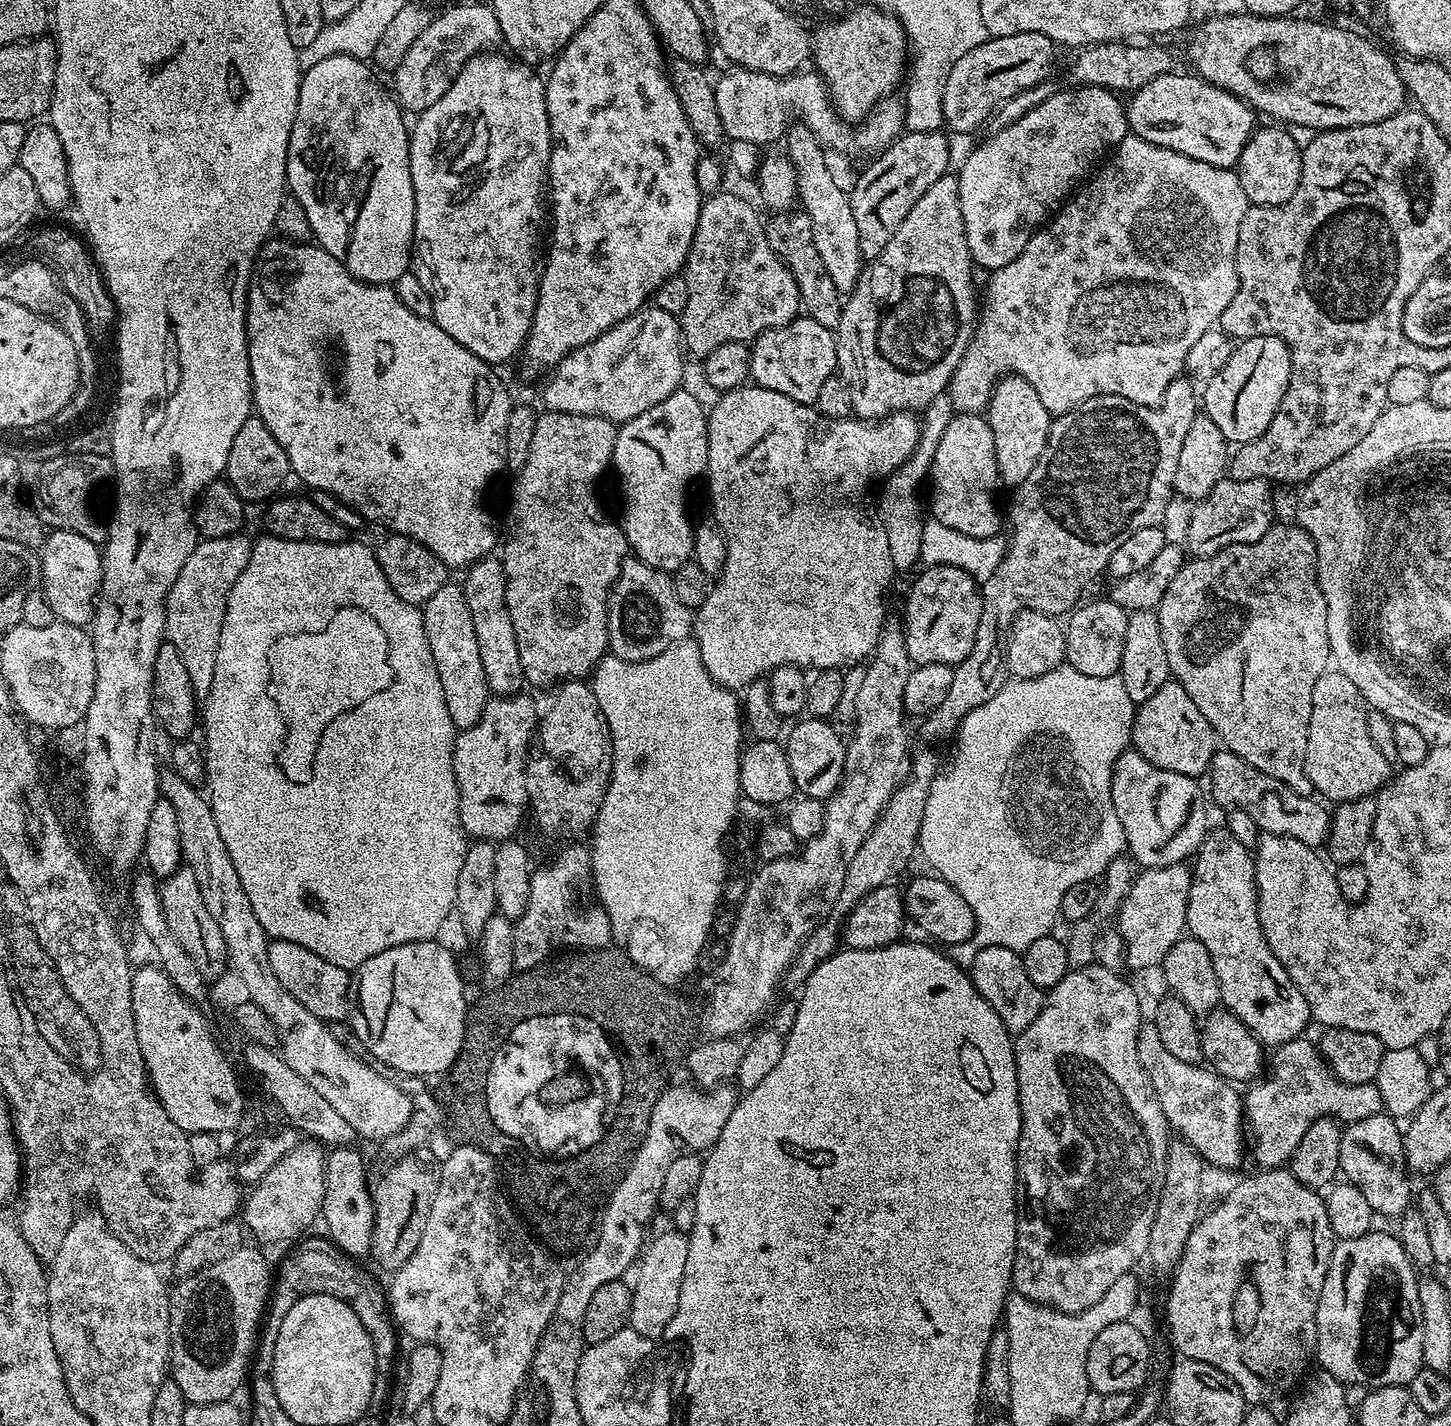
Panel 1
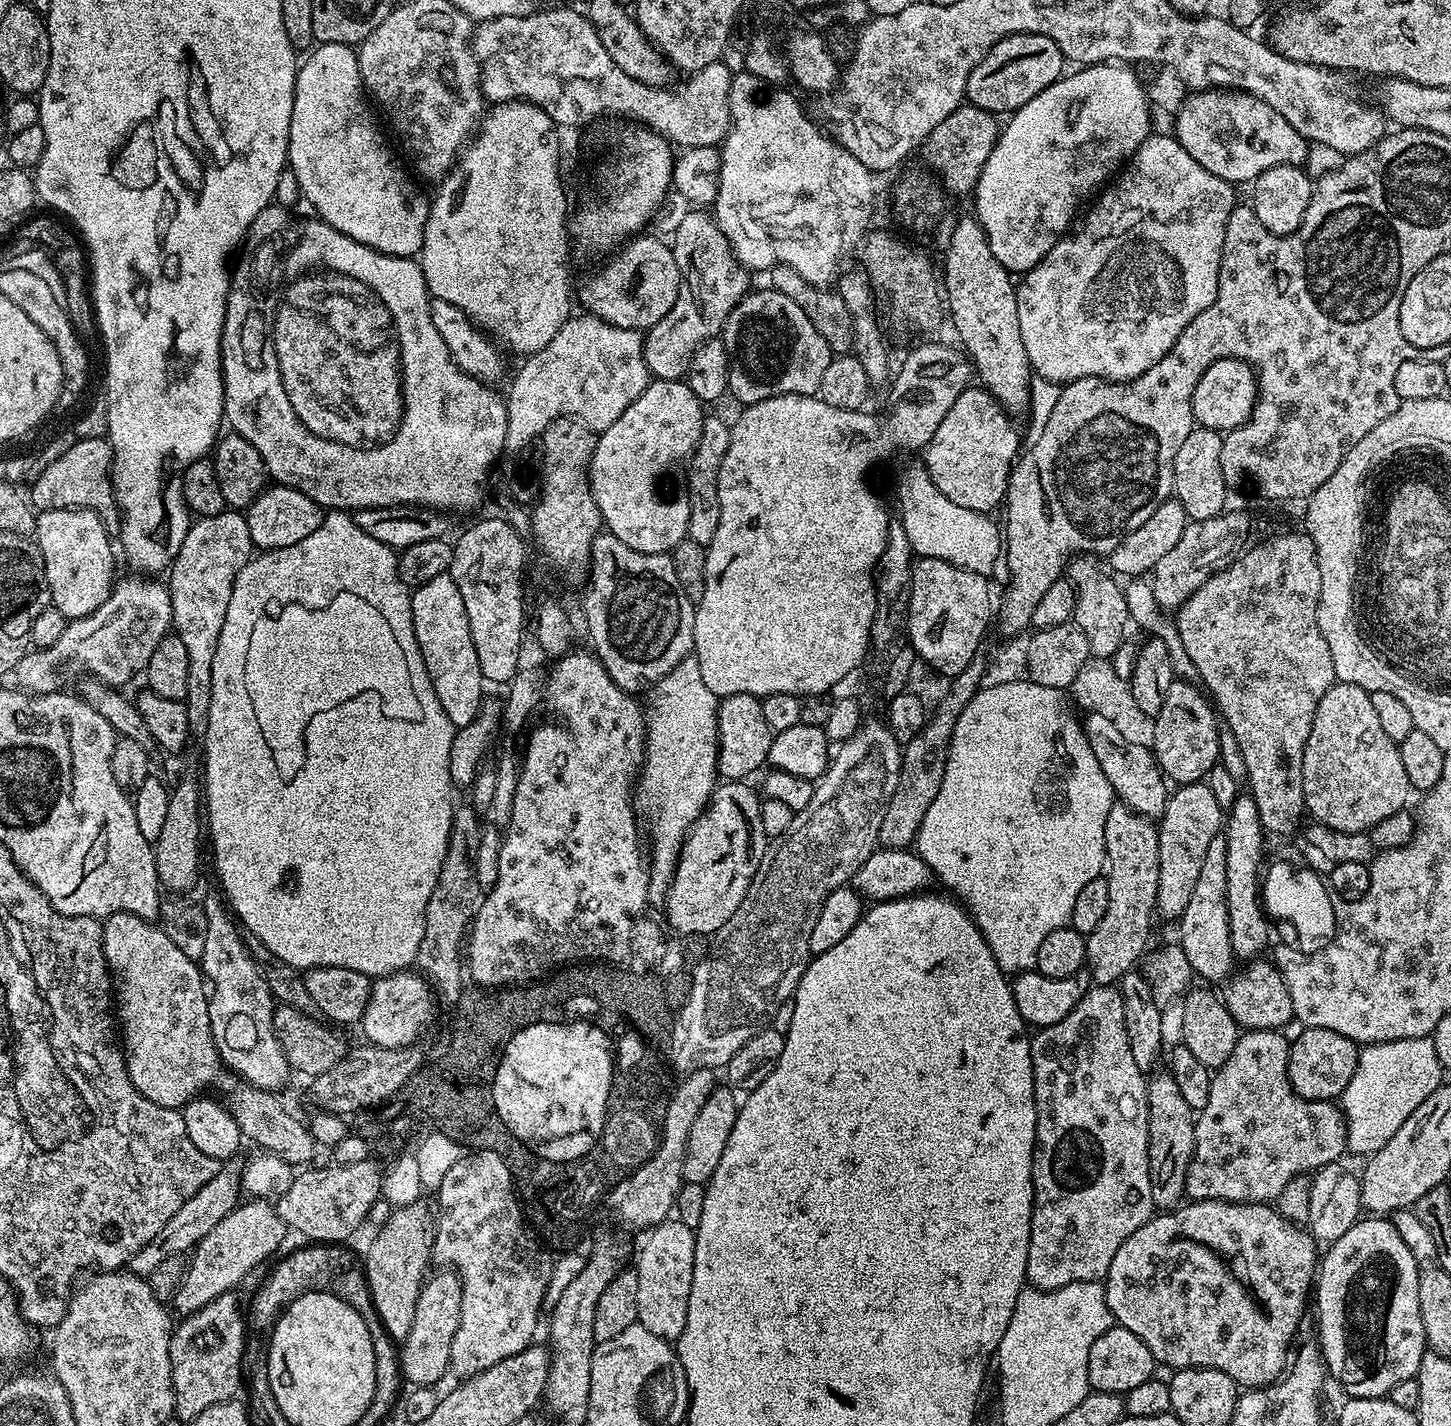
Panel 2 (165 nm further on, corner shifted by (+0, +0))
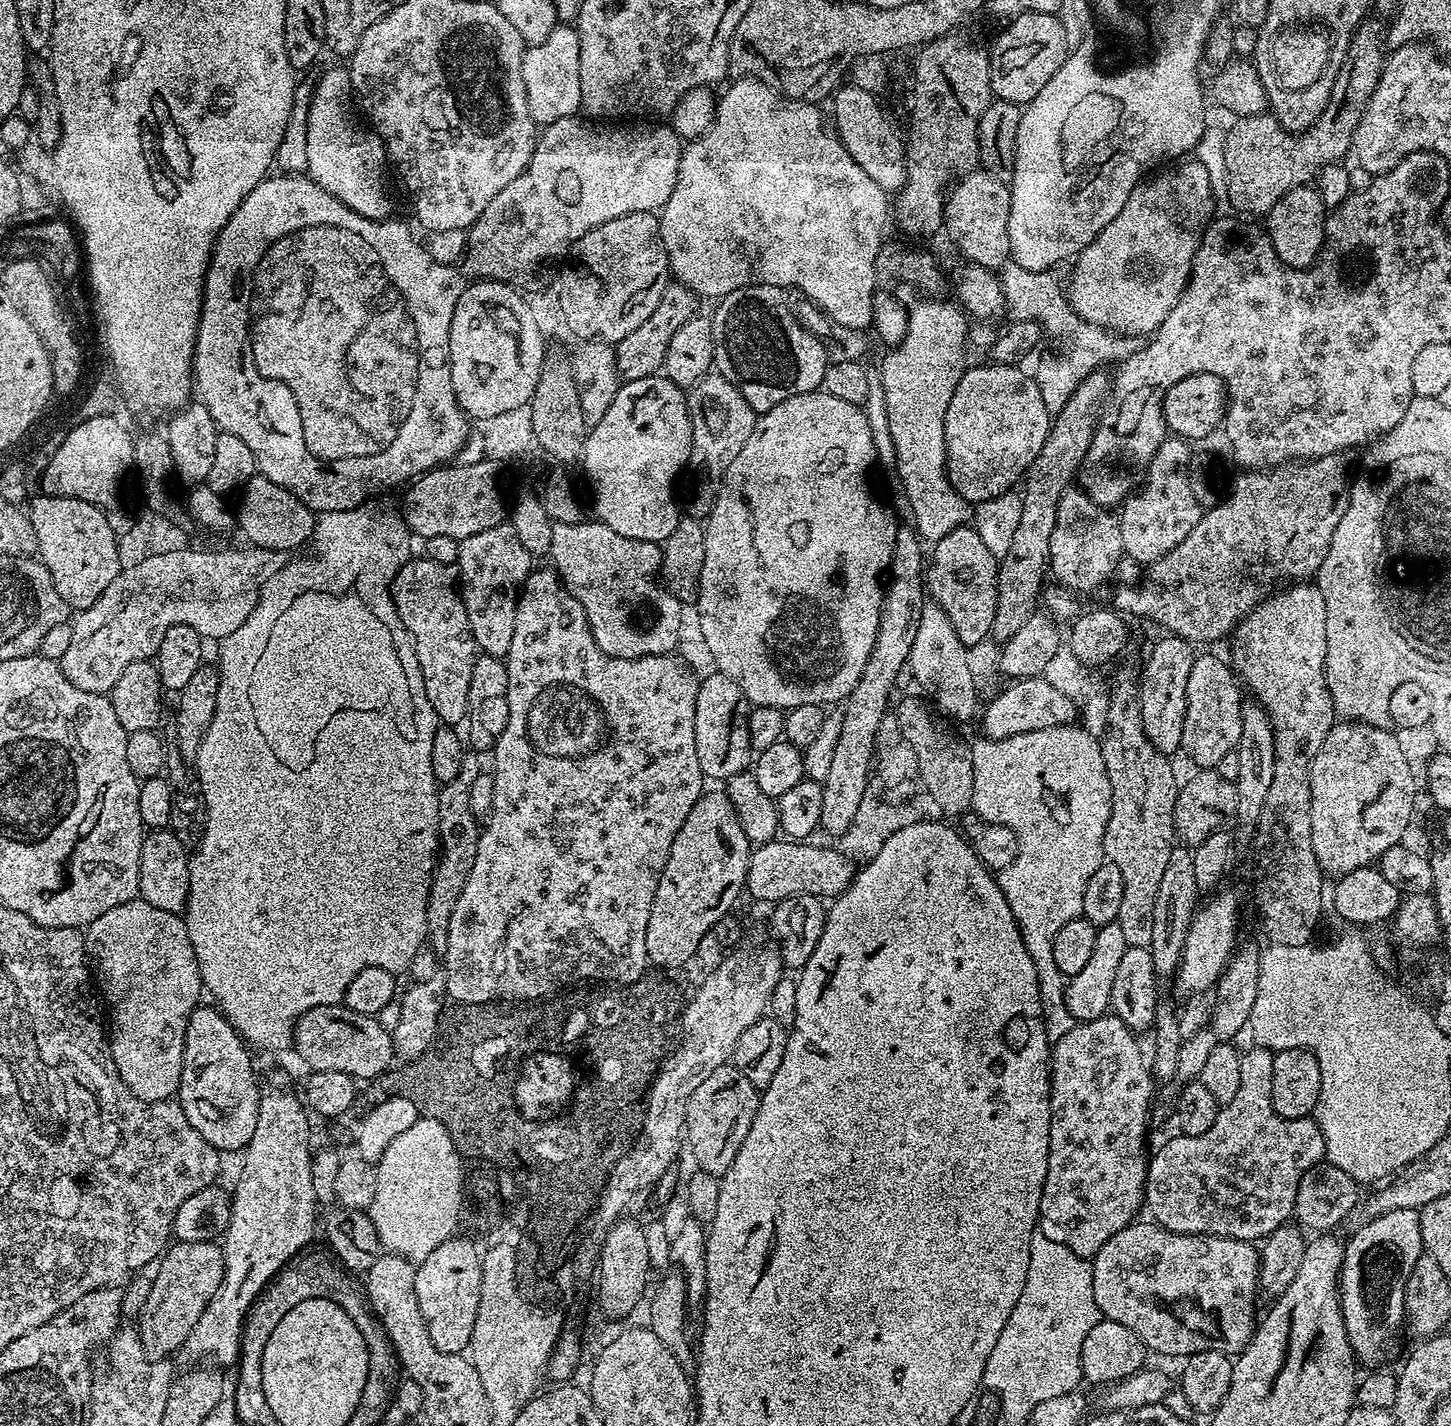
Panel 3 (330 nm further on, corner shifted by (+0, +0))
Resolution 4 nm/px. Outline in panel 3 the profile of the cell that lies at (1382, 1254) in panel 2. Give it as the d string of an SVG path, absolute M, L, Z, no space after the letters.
M1407 1208L1406 1210L1390 1210L1390 1214L1382 1214L1378 1218L1369 1220L1355 1229L1349 1240L1344 1244L1344 1261L1342 1262L1342 1270L1340 1271L1340 1305L1342 1306L1342 1318L1346 1326L1346 1334L1350 1340L1352 1353L1356 1356L1357 1361L1364 1366L1380 1366L1385 1363L1384 1359L1391 1354L1396 1348L1396 1339L1400 1336L1400 1328L1405 1327L1406 1317L1404 1315L1404 1295L1406 1294L1406 1286L1410 1274L1414 1270L1414 1266L1418 1262L1420 1256L1425 1255L1424 1243L1422 1242L1422 1226L1420 1225L1420 1213L1415 1208Z

